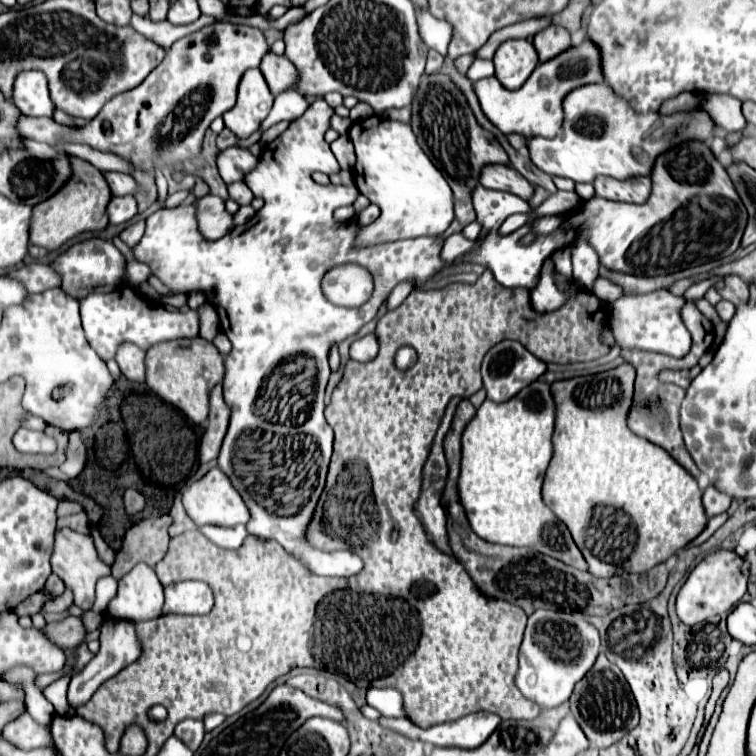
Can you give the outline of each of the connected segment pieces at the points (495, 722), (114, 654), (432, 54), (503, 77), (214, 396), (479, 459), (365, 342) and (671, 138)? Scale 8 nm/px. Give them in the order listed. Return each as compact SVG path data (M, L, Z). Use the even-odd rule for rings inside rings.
M478 712L460 717L458 721L432 725L428 729L422 729L418 725L412 725L406 717L380 717L378 723L384 729L390 729L394 733L402 733L408 739L418 739L422 743L434 745L434 747L462 747L462 749L474 749L490 737L501 723L501 718L490 712Z
M122 619L104 621L102 629L100 629L100 651L98 651L98 655L94 655L94 659L82 671L74 673L72 679L70 679L70 685L68 685L68 703L70 703L70 707L80 707L86 701L90 701L94 691L106 679L114 677L120 669L134 663L138 657L140 657L140 641L136 637L134 623L132 621L122 621Z
M430 49L430 51L428 51L428 61L426 61L426 73L436 73L436 71L440 71L442 61L444 61L444 57L442 57L438 51Z
M508 39L498 47L494 55L496 79L506 89L520 89L538 63L538 53L530 41Z
M214 385L214 389L210 391L210 419L206 421L206 429L200 439L200 461L202 463L216 459L222 439L228 429L228 421L230 421L230 409L226 407L222 399L222 387Z
M534 381L524 387L516 397L504 403L494 403L486 399L478 409L476 417L468 421L462 433L462 459L458 475L458 497L466 513L472 531L488 541L512 547L540 547L544 545L544 555L560 559L566 565L588 571L586 559L572 541L570 531L562 521L542 503L542 479L552 457L552 431L554 431L554 401L550 385L544 381Z
M368 333L366 337L362 339L356 339L352 345L350 345L350 357L356 359L356 361L372 361L378 353L378 339L376 339L376 333Z
M606 83L584 85L564 99L564 123L554 139L534 137L528 141L530 159L548 175L568 177L576 183L592 183L598 175L628 179L650 175L658 155L686 141L708 141L716 123L704 109L690 109L672 115L638 113L632 105L608 89Z

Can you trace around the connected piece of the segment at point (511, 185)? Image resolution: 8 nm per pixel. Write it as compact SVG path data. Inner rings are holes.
M486 165L486 169L482 169L480 185L488 189L516 193L526 201L532 197L532 185L516 169L508 165Z

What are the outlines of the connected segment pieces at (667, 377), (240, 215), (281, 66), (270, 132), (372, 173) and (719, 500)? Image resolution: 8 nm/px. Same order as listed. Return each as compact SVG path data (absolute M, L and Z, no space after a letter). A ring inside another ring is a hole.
M662 371L662 373L660 373L660 381L676 383L676 385L680 385L680 387L684 387L684 389L690 385L692 379L694 379L694 377L684 377L684 371Z
M251 205L241 206L240 209L233 215L233 222L235 226L243 225L248 222L256 211Z
M272 51L266 53L266 57L262 57L260 71L262 71L272 95L288 91L296 81L296 67L284 55L276 55Z
M276 123L276 125L272 125L270 129L266 129L266 131L262 133L260 143L270 143L270 141L274 141L286 127L288 127L288 123Z
M374 115L352 123L348 137L356 149L356 187L380 207L380 217L376 221L366 227L358 227L358 241L354 245L378 245L444 233L444 229L454 219L454 195L442 173L416 143L412 127Z
M712 485L706 487L704 493L702 493L702 505L704 505L704 513L706 513L708 519L714 517L714 515L720 515L720 513L724 513L724 511L728 511L730 501L732 501L732 499L730 499L728 495L716 491Z

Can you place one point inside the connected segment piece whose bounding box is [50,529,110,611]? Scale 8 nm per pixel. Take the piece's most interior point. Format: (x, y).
(75, 561)

